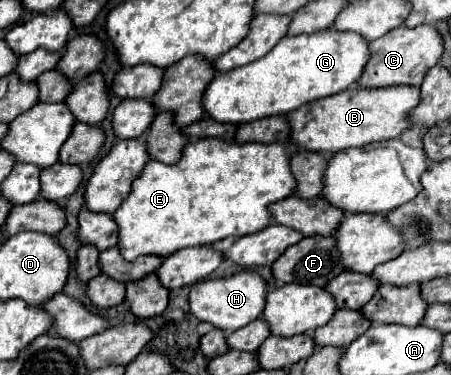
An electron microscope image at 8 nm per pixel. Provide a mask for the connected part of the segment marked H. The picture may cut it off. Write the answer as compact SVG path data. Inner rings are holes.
M243 271L225 279L205 279L195 285L191 285L189 293L189 311L195 315L199 321L211 323L215 329L221 331L237 331L257 317L261 317L263 307L265 307L265 281L253 273L253 271Z

